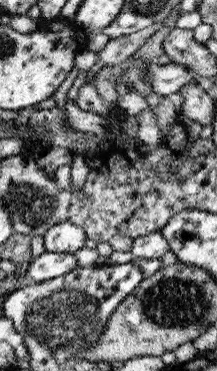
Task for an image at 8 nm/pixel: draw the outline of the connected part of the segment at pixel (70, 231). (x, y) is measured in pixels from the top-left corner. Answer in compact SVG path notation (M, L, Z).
M69 220L61 221L53 227L49 227L43 235L46 251L53 253L70 253L79 251L87 243L85 232L77 224Z

